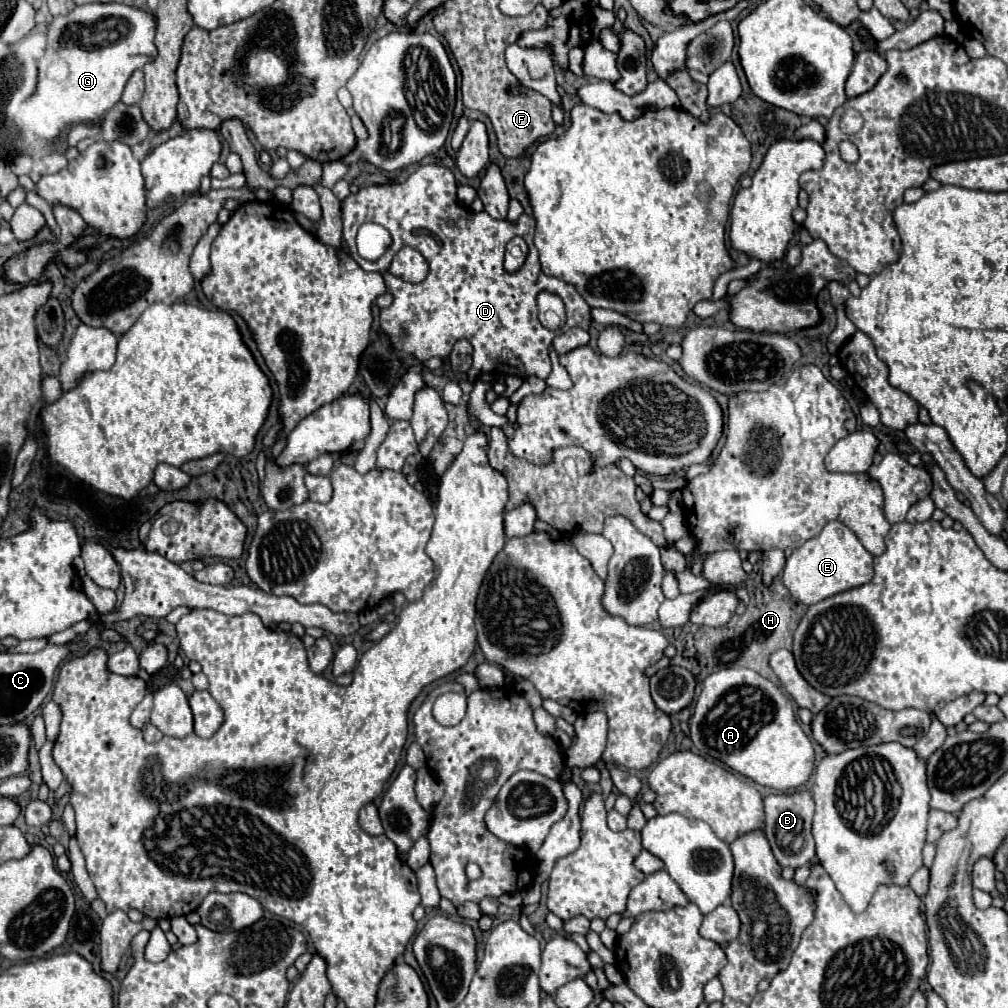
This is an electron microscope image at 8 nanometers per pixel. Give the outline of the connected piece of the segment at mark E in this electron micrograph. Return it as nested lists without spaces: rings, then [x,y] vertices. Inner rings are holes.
[[[834,520],[828,522],[818,536],[792,552],[792,556],[786,560],[782,582],[796,600],[806,606],[812,606],[828,596],[870,582],[874,576],[872,560],[872,554],[860,544],[856,534],[842,522]]]

